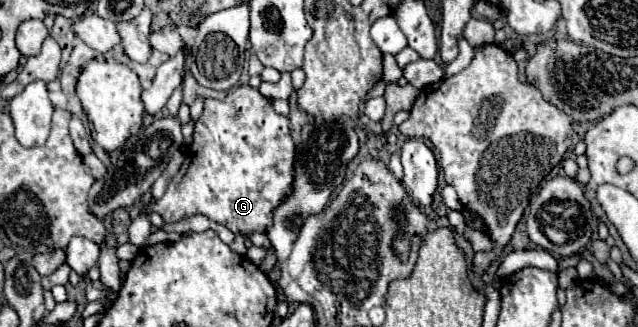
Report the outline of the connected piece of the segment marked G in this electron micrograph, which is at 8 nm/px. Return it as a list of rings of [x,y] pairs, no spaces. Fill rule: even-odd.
[[[242,85],[224,99],[206,99],[184,165],[168,183],[164,197],[148,203],[146,211],[158,213],[164,223],[202,213],[228,227],[234,233],[230,249],[244,255],[246,239],[256,231],[268,231],[272,227],[272,211],[288,199],[294,157],[296,147],[290,137],[288,117],[276,113],[258,89]]]

